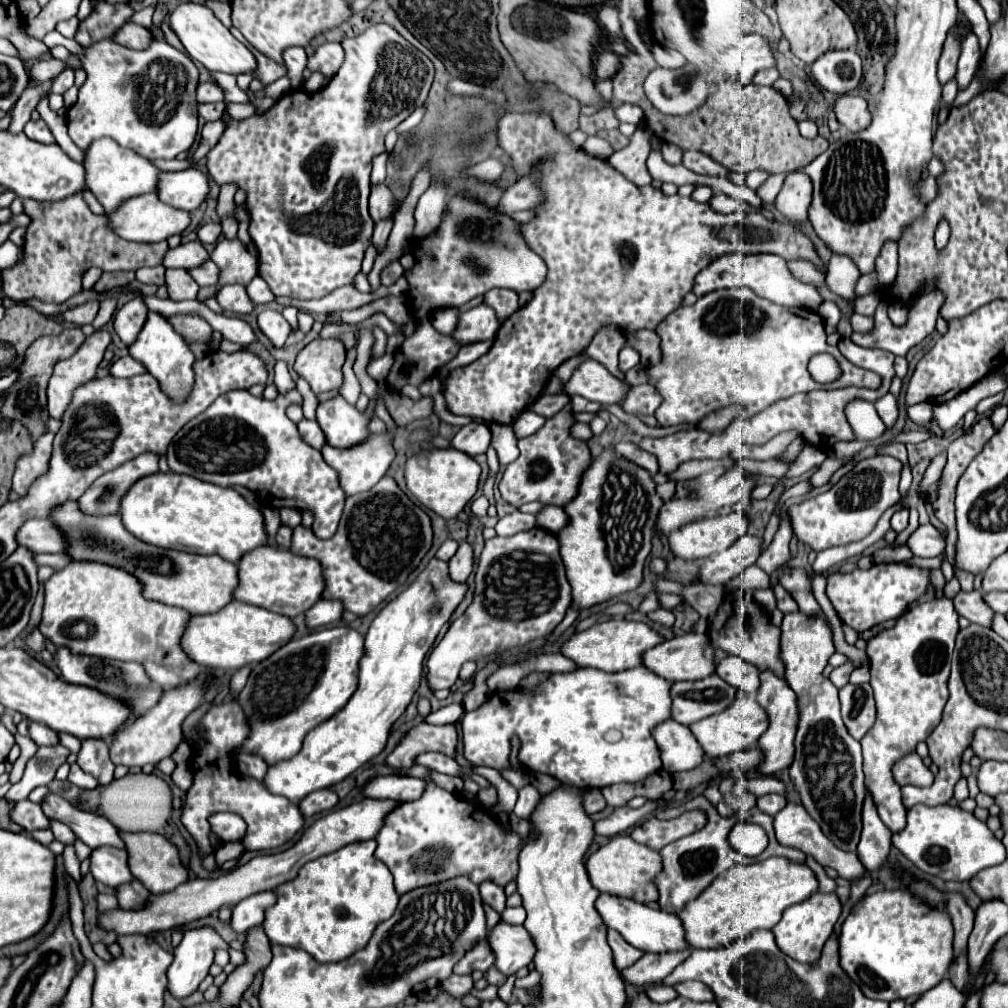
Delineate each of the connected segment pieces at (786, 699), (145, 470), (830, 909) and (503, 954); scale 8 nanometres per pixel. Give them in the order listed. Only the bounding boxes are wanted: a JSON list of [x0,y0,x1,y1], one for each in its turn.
[[757,670,799,774],[77,454,157,516],[773,892,841,962],[489,922,537,976]]

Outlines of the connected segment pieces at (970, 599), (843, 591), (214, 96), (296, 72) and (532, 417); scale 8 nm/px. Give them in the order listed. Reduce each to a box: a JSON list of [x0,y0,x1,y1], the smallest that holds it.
[[955,590,995,626],[827,562,929,632],[197,82,225,102],[283,48,307,88],[513,410,547,438]]

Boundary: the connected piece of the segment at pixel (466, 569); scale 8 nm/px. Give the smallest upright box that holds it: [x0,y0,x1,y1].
[449,542,473,582]

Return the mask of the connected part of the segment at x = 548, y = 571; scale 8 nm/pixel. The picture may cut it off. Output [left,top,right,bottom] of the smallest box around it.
[427,528,571,688]

